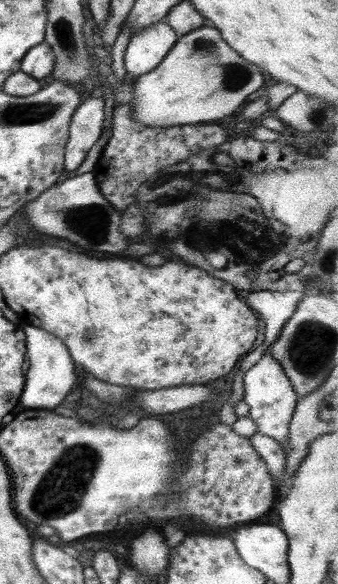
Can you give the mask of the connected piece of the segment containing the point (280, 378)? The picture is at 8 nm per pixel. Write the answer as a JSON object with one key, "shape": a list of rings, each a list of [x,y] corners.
{"shape":[[[266,349],[263,356],[245,371],[244,401],[250,406],[250,417],[255,421],[259,433],[273,437],[285,451],[289,448],[289,425],[297,404],[294,388],[279,361]]]}

